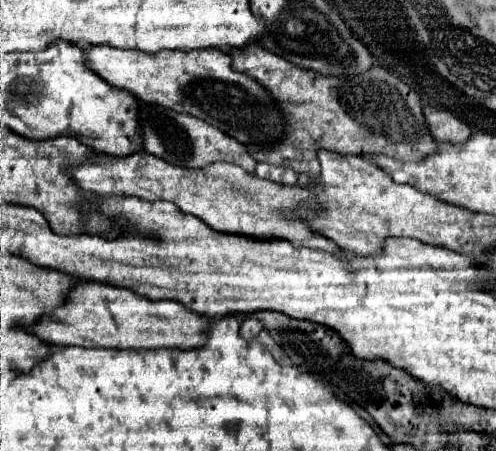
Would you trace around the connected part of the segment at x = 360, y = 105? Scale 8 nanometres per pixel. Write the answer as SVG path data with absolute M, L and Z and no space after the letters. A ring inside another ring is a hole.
M252 43L252 45L248 45L248 47L244 49L244 53L242 53L242 51L238 51L238 49L234 49L234 51L230 53L230 55L232 55L232 59L234 59L234 65L232 65L232 67L234 67L236 71L252 75L252 77L254 77L254 79L256 79L256 81L258 81L258 83L262 85L262 87L266 87L266 89L268 89L268 91L272 93L272 97L276 99L276 103L278 103L278 107L282 109L284 117L288 119L286 123L290 125L290 127L288 127L288 137L286 137L286 139L284 139L284 141L282 141L280 145L274 145L272 149L256 149L256 147L250 147L250 153L252 153L252 157L254 157L256 161L264 161L264 163L270 163L270 165L288 165L288 163L292 163L292 169L294 169L294 171L296 171L298 175L306 175L308 179L318 179L318 175L320 175L320 163L318 163L318 151L320 151L320 149L326 149L326 151L334 151L334 153L340 153L340 155L388 155L388 157L394 157L394 159L398 159L398 161L422 161L424 157L428 157L428 153L436 153L436 141L434 141L434 137L432 137L432 135L428 133L428 125L426 125L426 121L424 121L424 115L422 115L422 101L420 101L420 97L418 97L418 95L416 95L416 93L414 93L414 91L412 91L412 89L410 89L408 85L404 85L404 83L402 83L402 81L400 81L398 77L394 77L392 73L384 71L382 67L374 67L374 69L372 69L370 73L364 73L364 75L356 75L356 77L324 77L324 75L318 75L318 73L314 73L314 71L308 71L308 69L300 69L300 67L292 65L290 61L286 61L286 59L282 59L282 57L278 57L278 55L274 55L274 53L270 53L270 51L266 51L266 49L262 49L262 47L258 45L258 43ZM398 81L400 81L400 125L398 125Z

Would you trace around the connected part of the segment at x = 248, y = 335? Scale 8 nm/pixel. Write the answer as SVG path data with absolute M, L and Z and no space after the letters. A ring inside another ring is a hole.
M242 319L242 323L240 323L240 335L242 335L246 341L258 337L260 331L262 331L260 321L256 321L256 319Z

